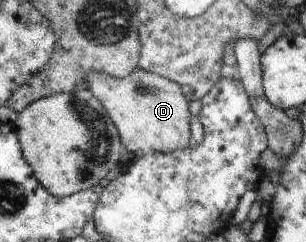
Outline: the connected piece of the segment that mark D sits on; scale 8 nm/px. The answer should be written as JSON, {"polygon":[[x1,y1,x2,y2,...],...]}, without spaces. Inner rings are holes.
{"polygon":[[140,68,134,69,132,74,121,79,98,71,90,71,85,79,87,88,113,119,122,144,129,151,169,153,188,147,190,110,187,96,182,94,183,90,180,90,177,82]]}

